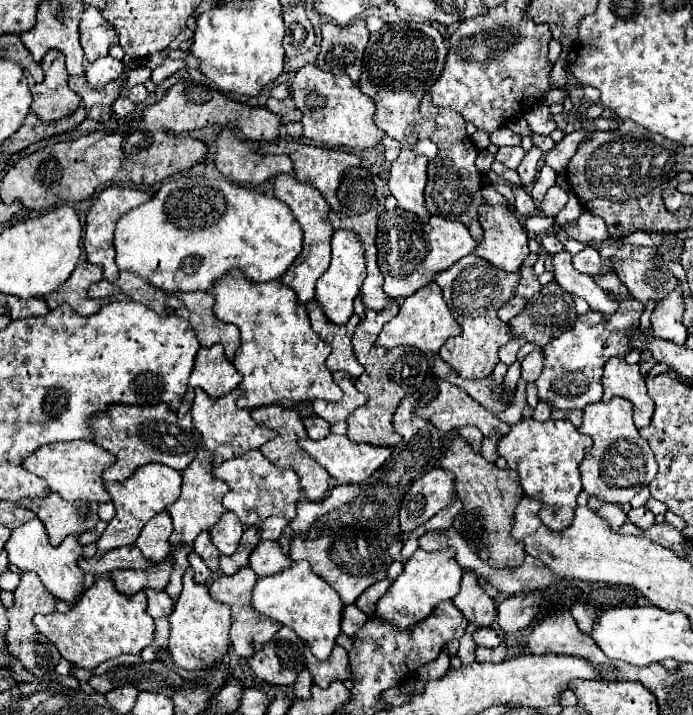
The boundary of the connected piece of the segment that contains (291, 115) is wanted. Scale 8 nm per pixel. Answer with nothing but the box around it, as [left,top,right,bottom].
[266,98,302,124]

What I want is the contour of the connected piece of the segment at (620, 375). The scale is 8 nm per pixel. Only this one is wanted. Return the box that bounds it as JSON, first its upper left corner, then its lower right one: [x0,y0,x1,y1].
[604,358,654,428]

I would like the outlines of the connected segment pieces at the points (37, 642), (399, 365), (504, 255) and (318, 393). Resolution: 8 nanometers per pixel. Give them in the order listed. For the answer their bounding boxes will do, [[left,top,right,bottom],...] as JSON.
[[4,572,60,676],[348,302,428,448],[474,204,530,272],[212,270,342,410]]

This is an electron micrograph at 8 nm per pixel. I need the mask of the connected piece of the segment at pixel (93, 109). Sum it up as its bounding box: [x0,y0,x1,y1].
[68,76,120,122]

